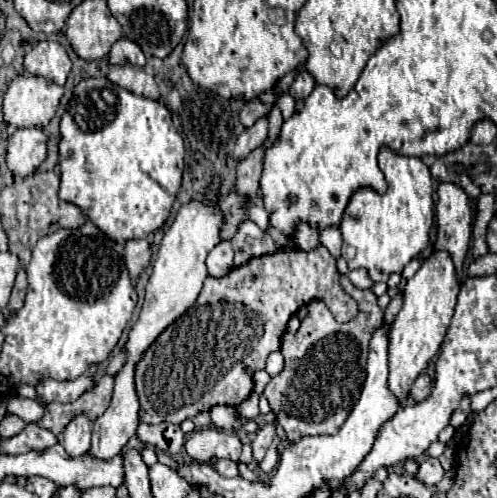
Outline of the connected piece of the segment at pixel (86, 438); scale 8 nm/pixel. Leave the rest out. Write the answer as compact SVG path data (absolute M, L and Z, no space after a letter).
M85 415L75 417L61 435L61 443L63 443L65 451L71 457L85 455L91 445L91 431L93 431L93 421L89 417L85 417Z

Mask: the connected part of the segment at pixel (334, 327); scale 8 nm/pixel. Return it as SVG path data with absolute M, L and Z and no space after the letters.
M341 275L341 287L359 303L357 319L349 323L337 323L323 301L317 299L309 301L307 317L301 321L299 331L297 333L287 331L281 339L281 353L285 357L283 371L271 377L269 385L263 391L263 397L267 397L277 423L285 429L285 435L291 443L299 441L305 435L333 435L335 431L339 431L339 427L351 413L351 407L359 399L359 391L365 383L369 339L383 325L383 309L377 305L377 295L371 289L357 289L355 285L351 285L351 281L345 275Z

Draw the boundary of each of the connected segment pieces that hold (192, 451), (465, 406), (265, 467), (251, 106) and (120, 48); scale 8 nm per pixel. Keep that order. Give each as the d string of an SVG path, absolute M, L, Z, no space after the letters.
M199 429L189 435L185 449L189 457L199 463L213 463L217 459L237 461L241 453L241 441L233 433L219 429Z
M463 399L463 403L459 403L459 407L457 407L457 409L453 411L453 415L451 415L451 427L459 429L459 427L465 423L467 413L469 413L469 399Z
M275 436L272 444L268 448L266 455L261 461L260 468L267 474L270 474L276 467L279 459L279 453L277 451L277 443L280 442L280 437Z
M247 101L247 103L241 107L239 117L241 117L241 123L243 123L245 127L251 127L251 123L255 123L255 119L257 119L259 115L267 115L267 113L269 113L269 107L267 107L265 103L261 103L261 101Z
M121 37L113 47L111 47L111 53L109 53L109 61L113 65L137 65L137 67L143 67L145 65L145 55L141 51L141 47L125 37Z

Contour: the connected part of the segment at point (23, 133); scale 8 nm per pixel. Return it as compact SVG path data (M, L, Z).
M39 127L17 129L9 139L7 167L15 177L33 173L47 157L47 135Z

